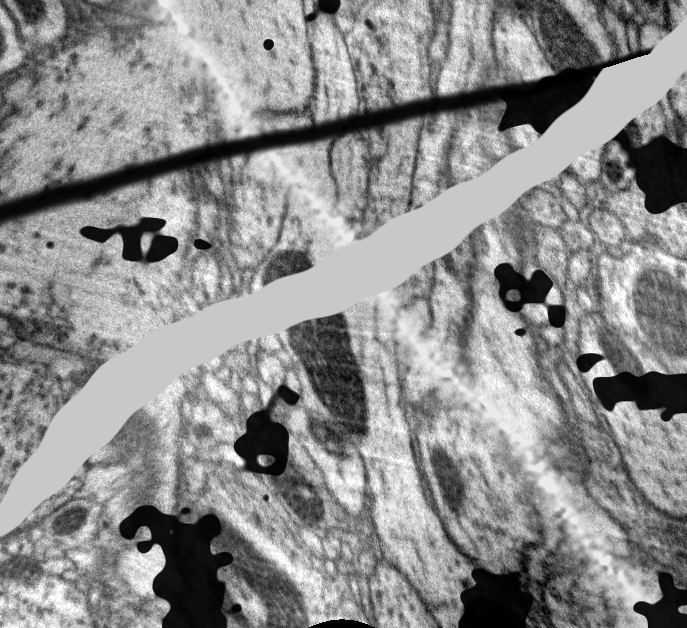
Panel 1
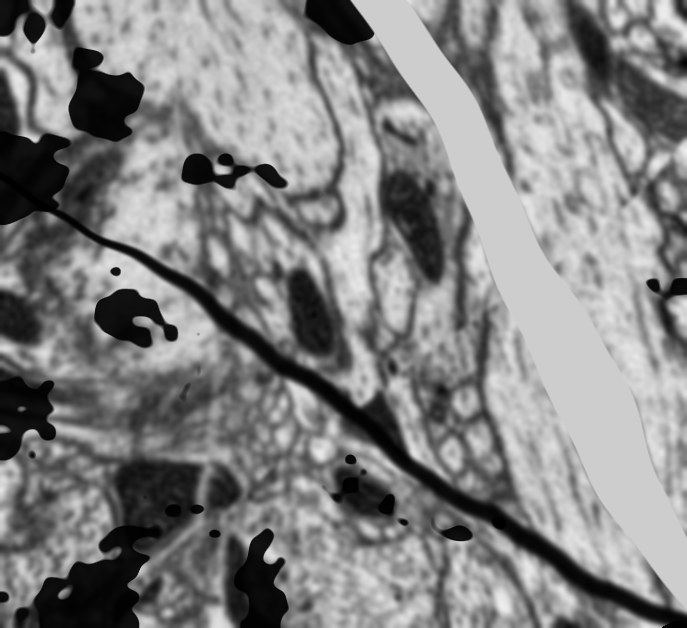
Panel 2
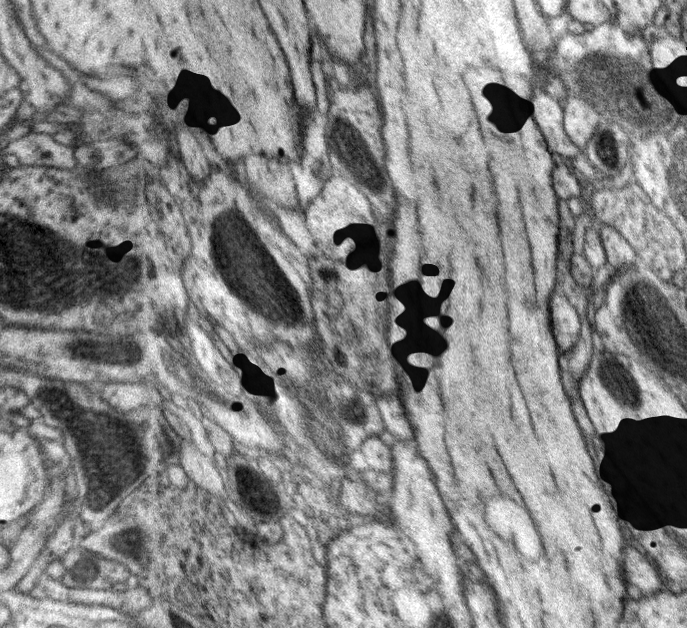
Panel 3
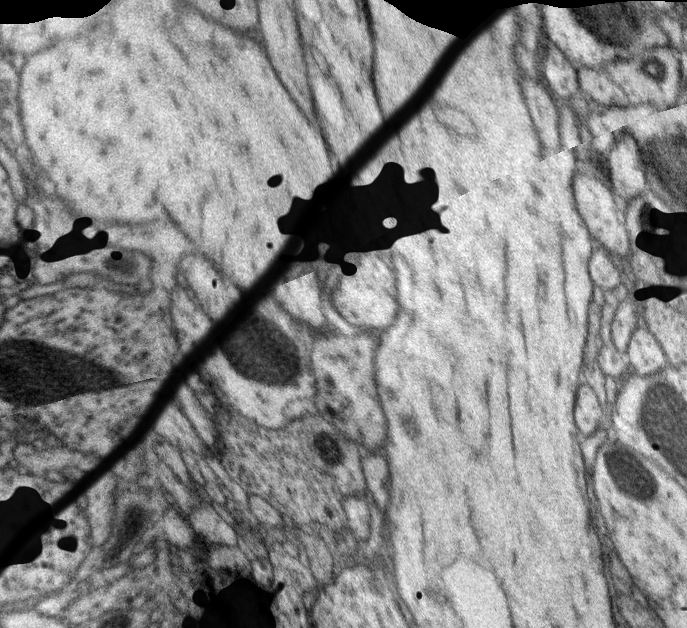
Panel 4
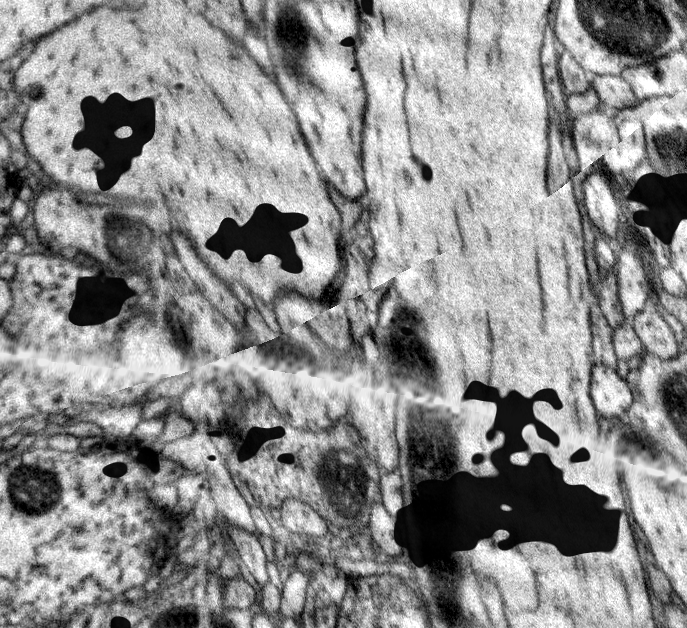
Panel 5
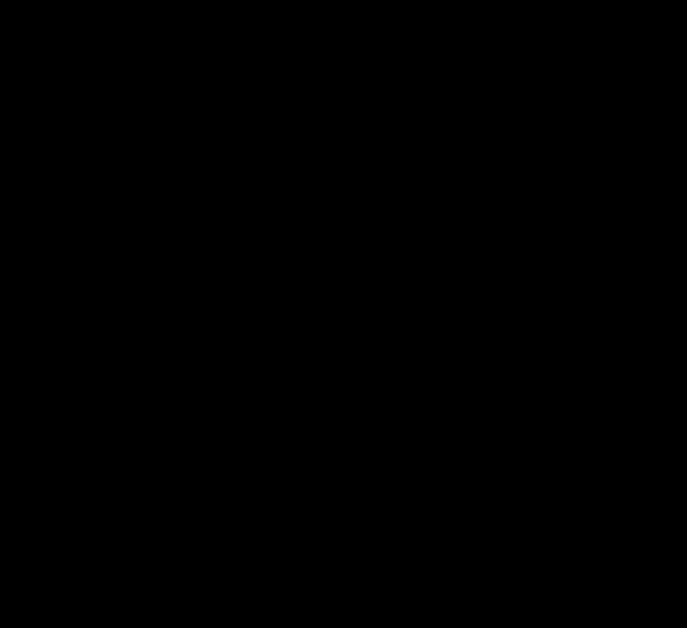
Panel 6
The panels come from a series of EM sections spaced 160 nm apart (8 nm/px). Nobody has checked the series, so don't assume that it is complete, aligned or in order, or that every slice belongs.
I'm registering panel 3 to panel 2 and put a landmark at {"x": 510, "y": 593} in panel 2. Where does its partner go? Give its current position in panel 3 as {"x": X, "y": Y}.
{"x": 436, "y": 604}

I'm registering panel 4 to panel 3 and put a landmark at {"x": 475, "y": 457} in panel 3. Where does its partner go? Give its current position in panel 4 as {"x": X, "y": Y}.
{"x": 472, "y": 530}

